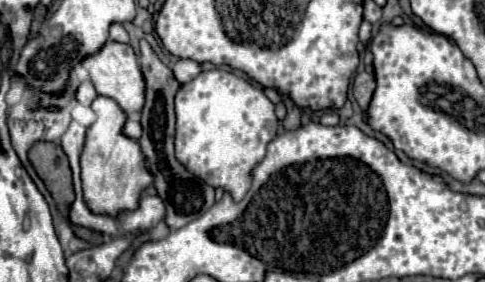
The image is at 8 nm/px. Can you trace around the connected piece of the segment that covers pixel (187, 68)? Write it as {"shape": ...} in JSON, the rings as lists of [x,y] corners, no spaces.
{"shape":[[[179,60],[179,62],[173,66],[173,74],[175,74],[175,78],[177,78],[181,84],[193,80],[199,72],[201,72],[201,64],[195,62],[195,60]]]}

